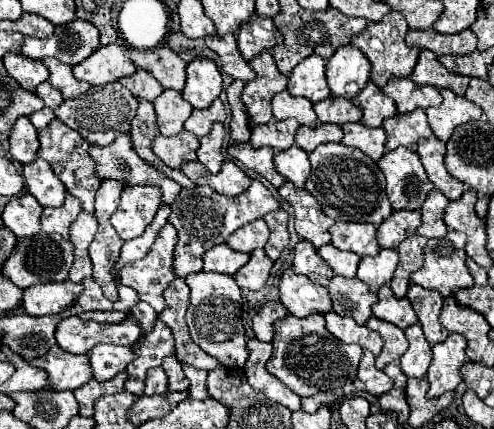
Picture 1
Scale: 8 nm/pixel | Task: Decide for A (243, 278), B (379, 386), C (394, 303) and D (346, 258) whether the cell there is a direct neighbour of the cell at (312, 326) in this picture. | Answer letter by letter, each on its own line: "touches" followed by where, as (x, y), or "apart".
A: apart
B: touches (358, 363)
C: apart
D: apart

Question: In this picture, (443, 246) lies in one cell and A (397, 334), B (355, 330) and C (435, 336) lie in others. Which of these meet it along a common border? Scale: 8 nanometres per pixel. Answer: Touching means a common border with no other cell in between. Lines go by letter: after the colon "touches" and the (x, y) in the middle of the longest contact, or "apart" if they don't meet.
A: apart
B: apart
C: touches (428, 289)

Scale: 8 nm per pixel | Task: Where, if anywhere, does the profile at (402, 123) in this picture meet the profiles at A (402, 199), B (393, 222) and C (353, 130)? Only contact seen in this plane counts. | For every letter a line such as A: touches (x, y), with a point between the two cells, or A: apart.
A: touches (402, 146)
B: apart
C: touches (385, 137)

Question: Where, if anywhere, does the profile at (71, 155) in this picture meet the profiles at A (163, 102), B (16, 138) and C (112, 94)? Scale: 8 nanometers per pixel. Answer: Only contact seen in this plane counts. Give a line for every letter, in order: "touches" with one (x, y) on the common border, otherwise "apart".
A: apart
B: touches (39, 143)
C: touches (73, 129)

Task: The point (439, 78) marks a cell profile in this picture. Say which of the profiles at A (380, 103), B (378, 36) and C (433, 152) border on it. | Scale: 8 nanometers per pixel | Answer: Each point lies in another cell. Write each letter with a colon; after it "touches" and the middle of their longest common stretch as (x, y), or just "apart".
A: apart
B: touches (416, 62)
C: apart

